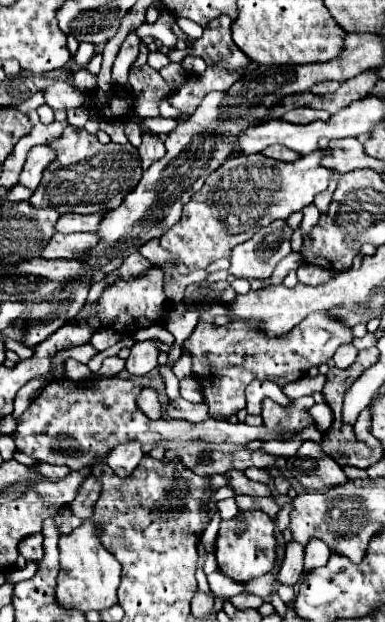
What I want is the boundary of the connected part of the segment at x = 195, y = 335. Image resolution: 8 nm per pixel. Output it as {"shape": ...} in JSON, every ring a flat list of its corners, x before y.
{"shape":[[310,313,284,337,264,337,242,321,228,321,222,327,200,321,192,331,192,337,182,343,182,351,188,351,192,357,192,377,202,387,202,401,208,405,210,417,224,421,244,409,244,389,250,381,268,379,284,387,306,375,310,367,320,367,332,359,336,349,350,343,350,339,350,329,340,321,330,319,326,313]]}

